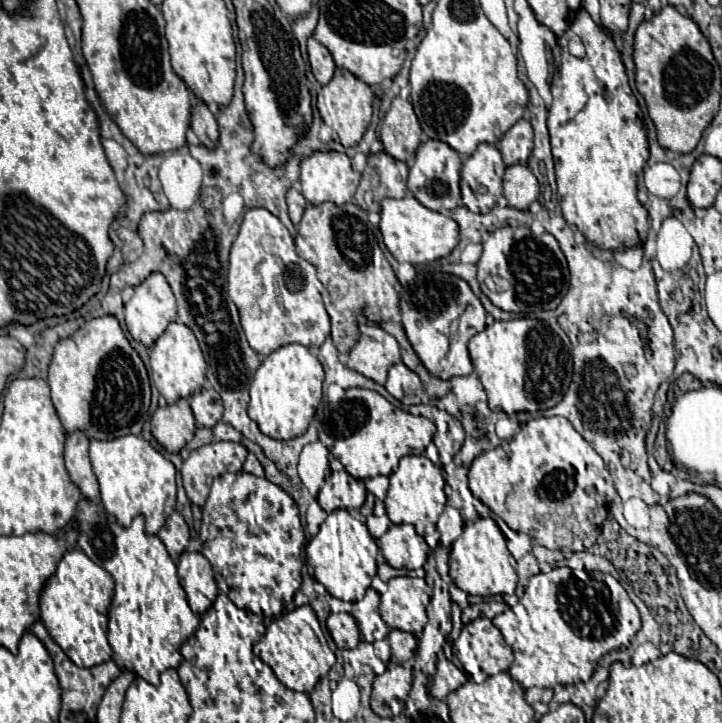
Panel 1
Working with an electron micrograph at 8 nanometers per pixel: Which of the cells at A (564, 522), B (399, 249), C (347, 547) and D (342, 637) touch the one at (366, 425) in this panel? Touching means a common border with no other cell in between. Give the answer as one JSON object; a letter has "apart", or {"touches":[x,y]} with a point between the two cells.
{"A":"apart","B":"apart","C":"apart","D":"apart"}

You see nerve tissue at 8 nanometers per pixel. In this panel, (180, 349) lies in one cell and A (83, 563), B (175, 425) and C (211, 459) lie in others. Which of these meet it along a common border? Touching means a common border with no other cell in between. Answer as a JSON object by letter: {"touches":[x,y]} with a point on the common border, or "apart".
{"A":"apart","B":{"touches":[177,399]},"C":"apart"}

